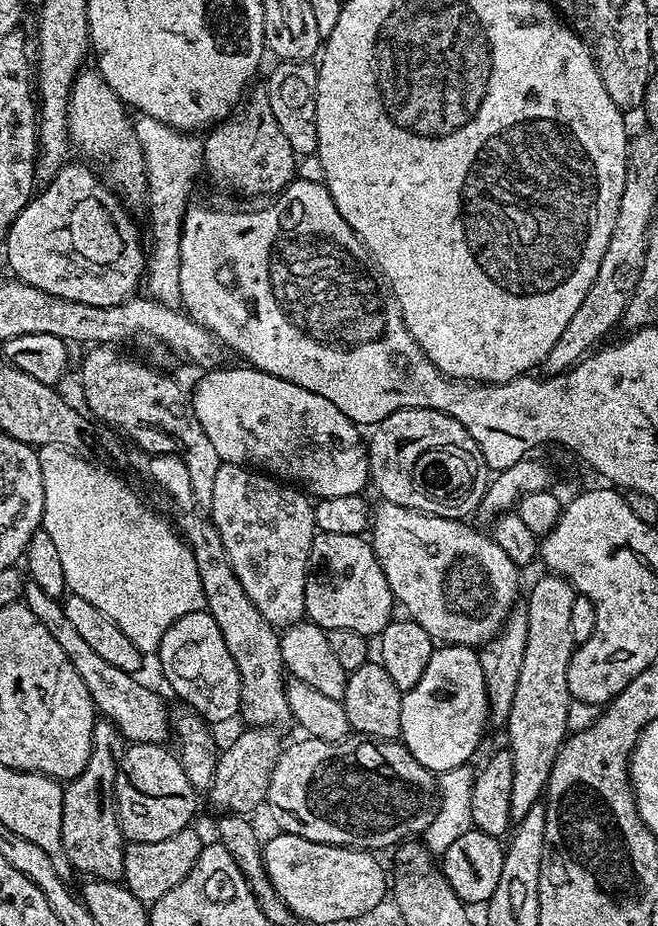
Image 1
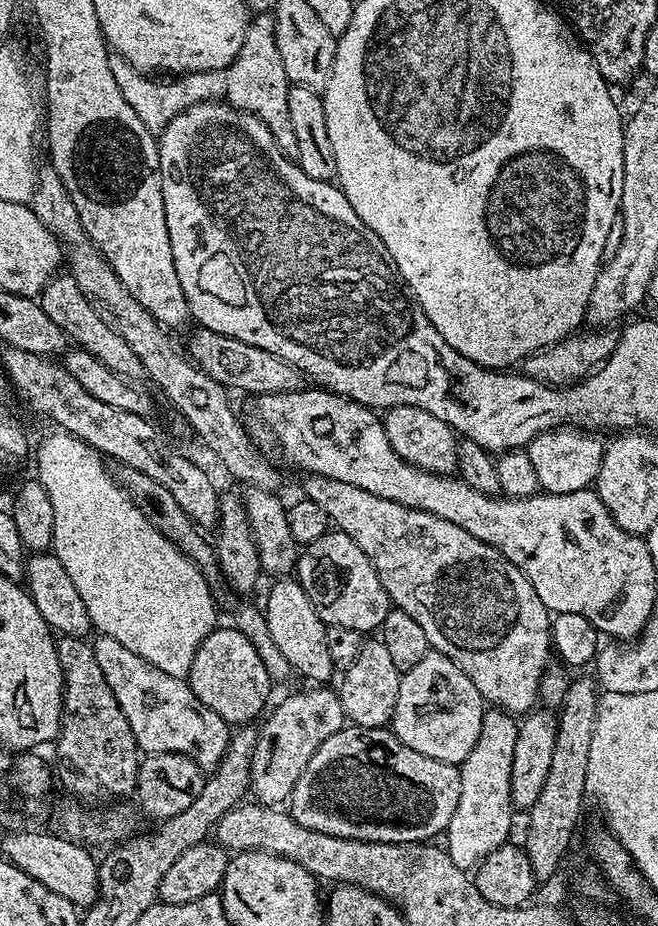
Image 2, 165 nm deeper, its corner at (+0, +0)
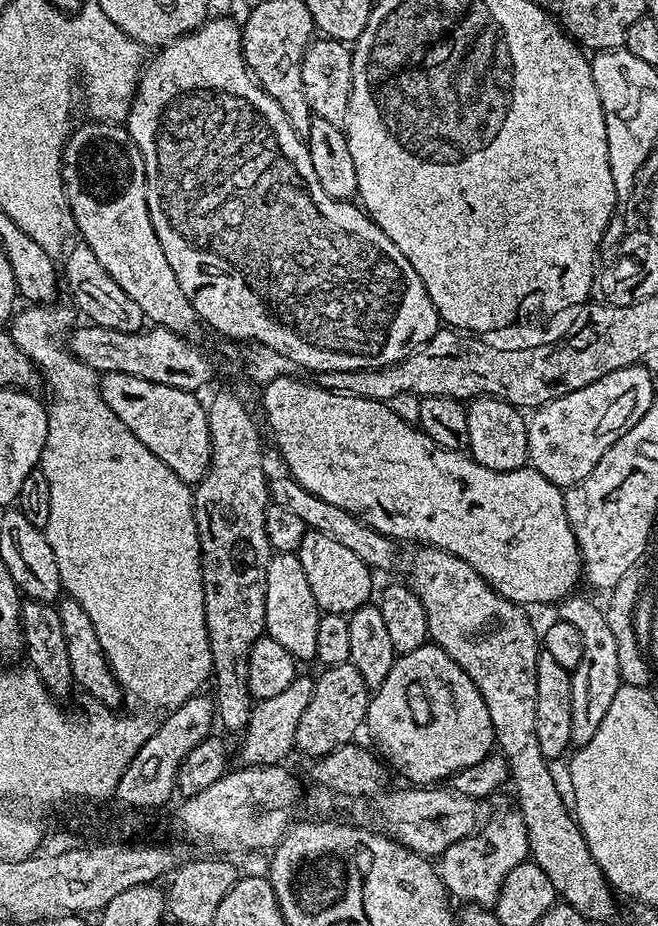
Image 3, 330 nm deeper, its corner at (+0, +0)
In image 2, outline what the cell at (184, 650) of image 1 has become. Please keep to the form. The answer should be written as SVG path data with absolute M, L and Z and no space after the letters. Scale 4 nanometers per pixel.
M231 626L213 628L212 633L200 643L186 679L202 706L210 706L210 710L214 710L214 714L218 714L218 718L225 720L229 726L244 726L252 722L264 707L269 707L268 695L274 688L274 681L270 678L262 658L258 658L258 650L254 650L254 642L250 642L246 634Z

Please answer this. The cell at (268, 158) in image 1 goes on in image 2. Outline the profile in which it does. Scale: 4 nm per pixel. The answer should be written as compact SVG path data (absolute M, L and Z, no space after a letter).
M271 11L251 17L246 26L246 38L242 38L242 50L234 62L224 69L226 94L223 99L238 112L254 114L274 134L278 150L287 160L295 160L298 154L298 137L290 122L290 110L286 103L289 83L286 66L282 66L282 54L278 54L278 42Z

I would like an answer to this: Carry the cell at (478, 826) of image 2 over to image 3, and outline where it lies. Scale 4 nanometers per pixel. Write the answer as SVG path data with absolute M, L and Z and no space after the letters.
M519 811L496 812L488 820L484 828L484 836L473 834L464 840L454 842L438 858L440 880L445 889L460 902L495 905L498 894L502 890L502 882L506 882L506 874L514 870L514 866L525 863L529 859L528 835Z

